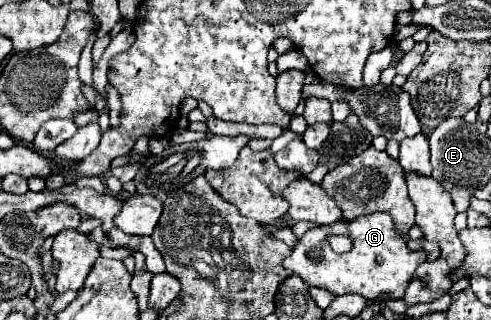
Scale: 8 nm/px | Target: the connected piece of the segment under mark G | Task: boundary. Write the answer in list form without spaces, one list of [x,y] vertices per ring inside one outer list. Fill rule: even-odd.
[[[367,214],[357,220],[339,220],[333,226],[319,226],[305,232],[295,244],[291,256],[285,258],[283,266],[301,276],[307,286],[327,288],[337,296],[357,292],[369,300],[377,300],[383,294],[397,300],[403,298],[405,288],[421,262],[425,262],[425,252],[413,252],[407,248],[405,238],[395,230],[389,214]],[[331,234],[349,236],[353,242],[351,250],[345,254],[335,254],[327,242]]]

